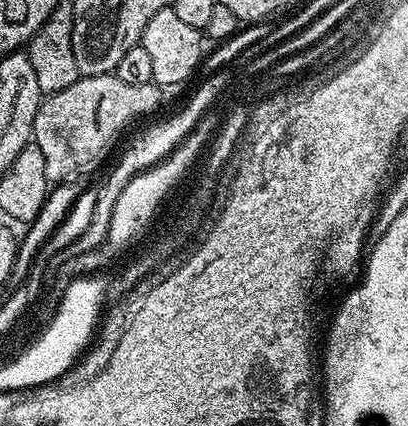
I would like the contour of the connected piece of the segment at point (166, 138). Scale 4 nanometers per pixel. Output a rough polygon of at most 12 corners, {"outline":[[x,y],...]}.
{"outline":[[202,80],[178,113],[147,126],[97,185],[91,223],[68,248],[103,243],[123,187],[187,139],[223,83]]}

